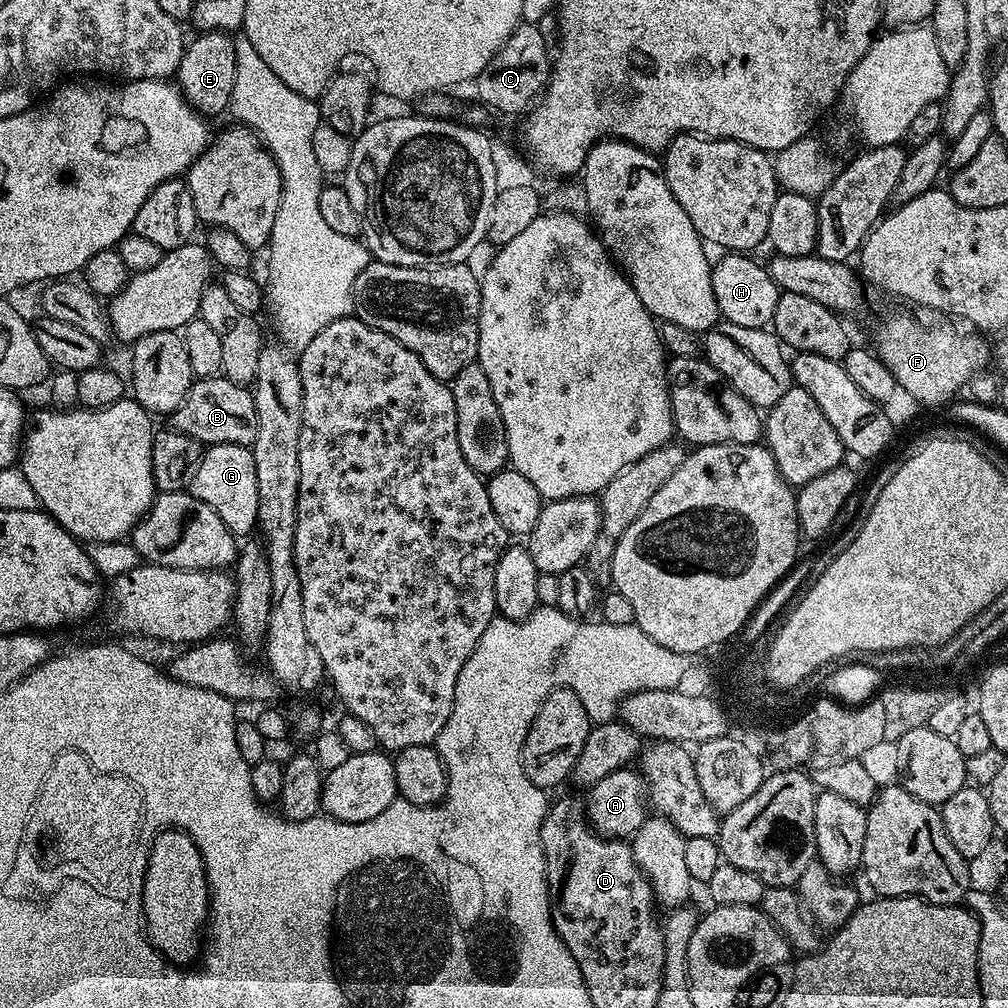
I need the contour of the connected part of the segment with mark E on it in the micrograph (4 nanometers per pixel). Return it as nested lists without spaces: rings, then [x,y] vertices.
[[[200,32],[187,41],[180,65],[176,67],[175,83],[184,94],[184,99],[205,117],[213,118],[231,105],[234,86],[234,38],[227,32]]]

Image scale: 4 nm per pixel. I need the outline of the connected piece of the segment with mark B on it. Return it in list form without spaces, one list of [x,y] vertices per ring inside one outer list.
[[[221,374],[193,379],[186,398],[170,414],[171,427],[194,438],[202,446],[243,444],[251,446],[256,437],[258,414],[251,391]]]

